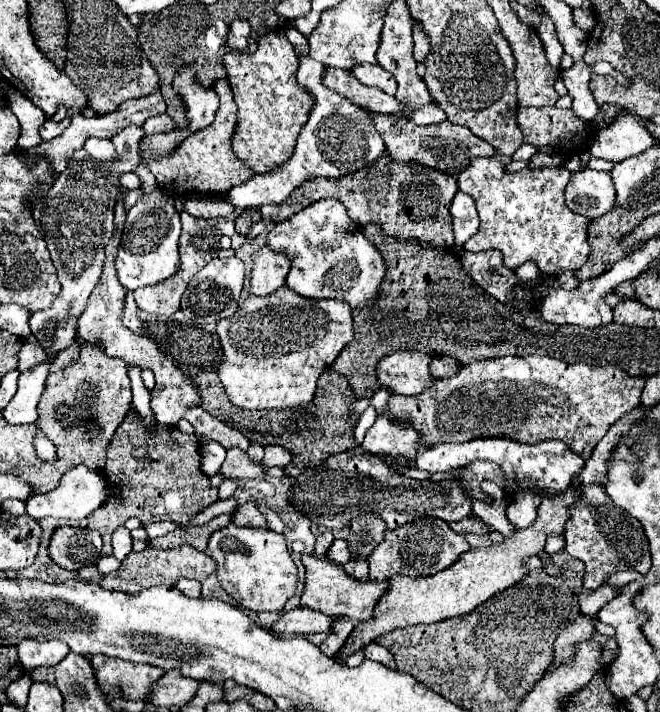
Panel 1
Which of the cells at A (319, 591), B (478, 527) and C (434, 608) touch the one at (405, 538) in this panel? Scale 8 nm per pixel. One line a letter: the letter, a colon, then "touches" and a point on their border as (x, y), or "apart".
A: touches (377, 581)
B: touches (454, 531)
C: touches (430, 575)

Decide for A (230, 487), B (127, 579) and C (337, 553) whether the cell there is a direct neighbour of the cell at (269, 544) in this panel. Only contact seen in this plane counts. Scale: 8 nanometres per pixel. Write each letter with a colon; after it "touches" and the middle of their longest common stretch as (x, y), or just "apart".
A: apart
B: touches (213, 561)
C: apart

